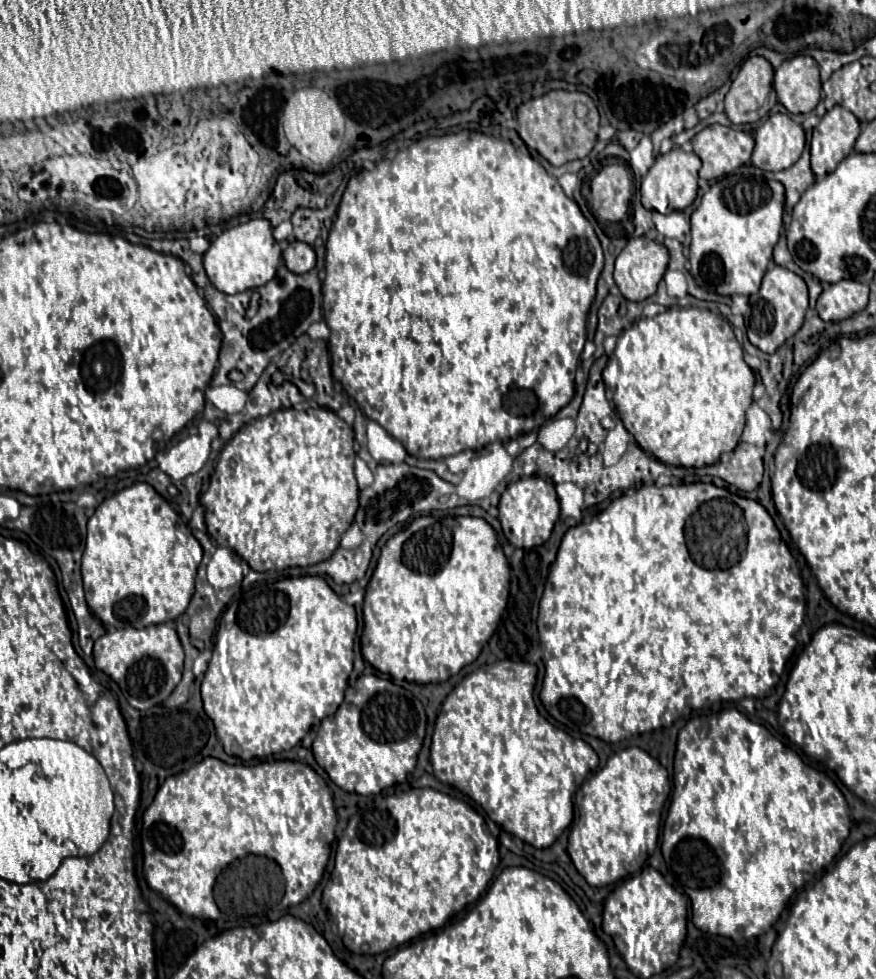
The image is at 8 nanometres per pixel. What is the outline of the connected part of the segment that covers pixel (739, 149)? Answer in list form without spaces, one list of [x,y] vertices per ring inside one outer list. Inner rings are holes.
[[[721,124],[703,128],[699,134],[693,136],[691,144],[693,152],[703,162],[699,170],[699,176],[703,180],[719,178],[747,164],[755,146],[751,134]]]

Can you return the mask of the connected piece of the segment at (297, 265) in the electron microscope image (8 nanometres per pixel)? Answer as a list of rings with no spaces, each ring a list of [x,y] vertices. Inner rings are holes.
[[[293,240],[283,252],[283,260],[293,274],[305,274],[315,268],[315,252],[309,244]]]

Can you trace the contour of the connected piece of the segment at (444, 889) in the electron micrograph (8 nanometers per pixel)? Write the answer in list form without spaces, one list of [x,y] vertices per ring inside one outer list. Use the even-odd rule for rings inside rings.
[[[433,788],[361,796],[359,812],[349,820],[349,826],[337,844],[333,882],[329,880],[323,890],[323,902],[339,928],[345,948],[355,954],[381,954],[429,930],[441,928],[451,916],[473,904],[487,890],[500,862],[498,838],[501,828],[497,824],[493,827],[492,821],[465,802]]]

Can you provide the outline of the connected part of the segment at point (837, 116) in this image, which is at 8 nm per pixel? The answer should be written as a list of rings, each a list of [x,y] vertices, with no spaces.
[[[843,106],[831,108],[813,130],[811,170],[817,178],[831,174],[837,164],[853,152],[859,136],[859,120]]]

